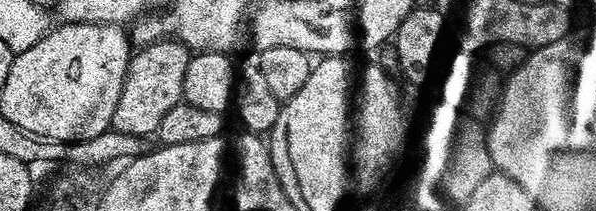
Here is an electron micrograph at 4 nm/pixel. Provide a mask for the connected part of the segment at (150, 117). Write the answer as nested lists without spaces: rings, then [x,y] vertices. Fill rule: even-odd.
[[[173,39],[153,41],[151,45],[141,46],[131,56],[124,87],[110,120],[111,126],[121,133],[132,133],[141,137],[147,135],[146,133],[157,134],[160,119],[164,119],[165,112],[182,100],[184,71],[188,69],[191,56],[189,45]]]

